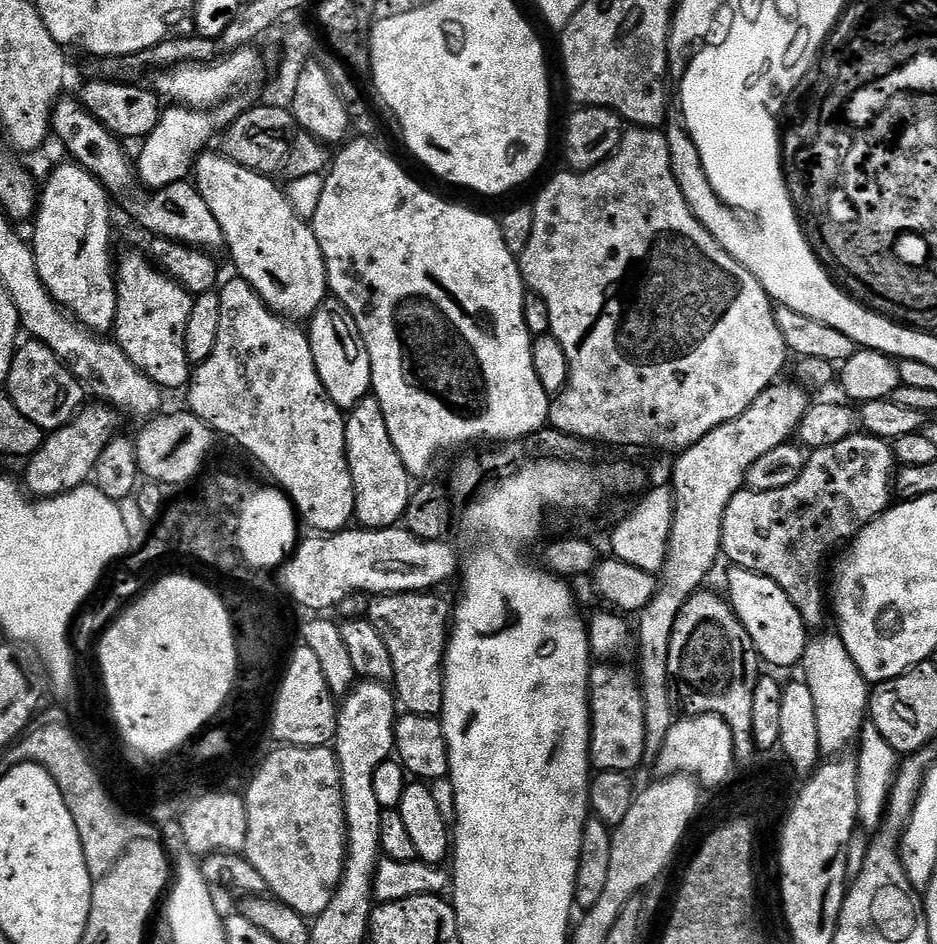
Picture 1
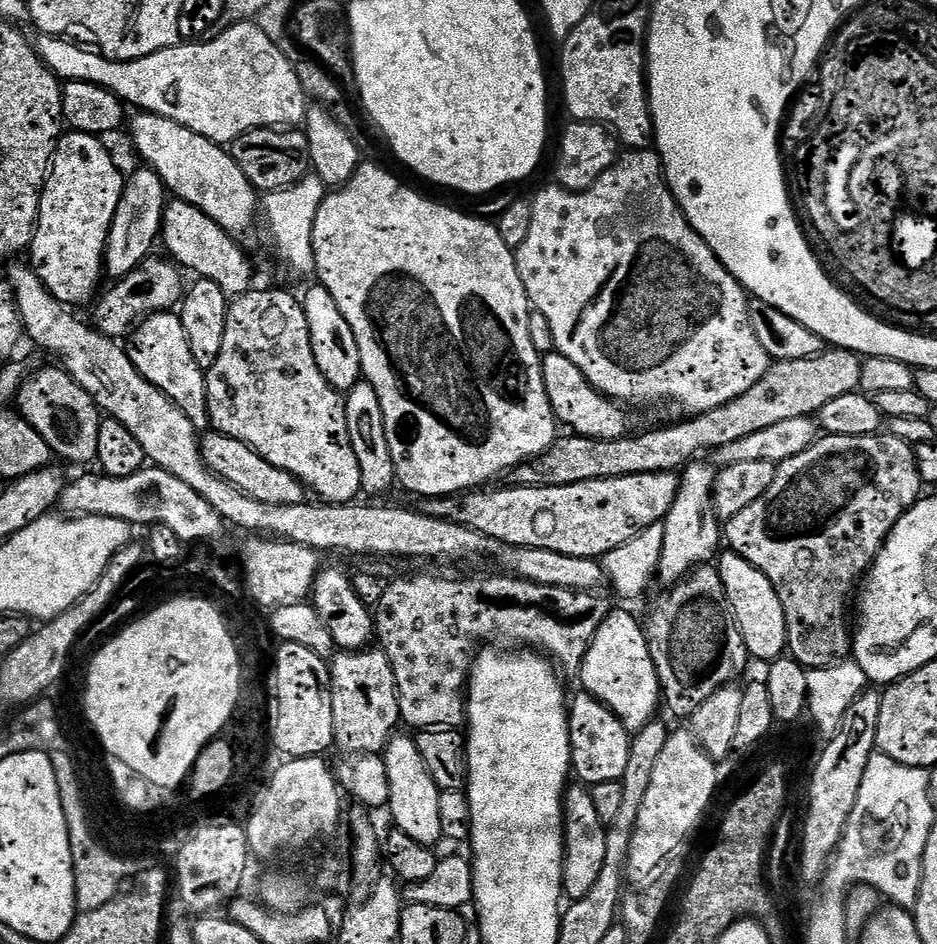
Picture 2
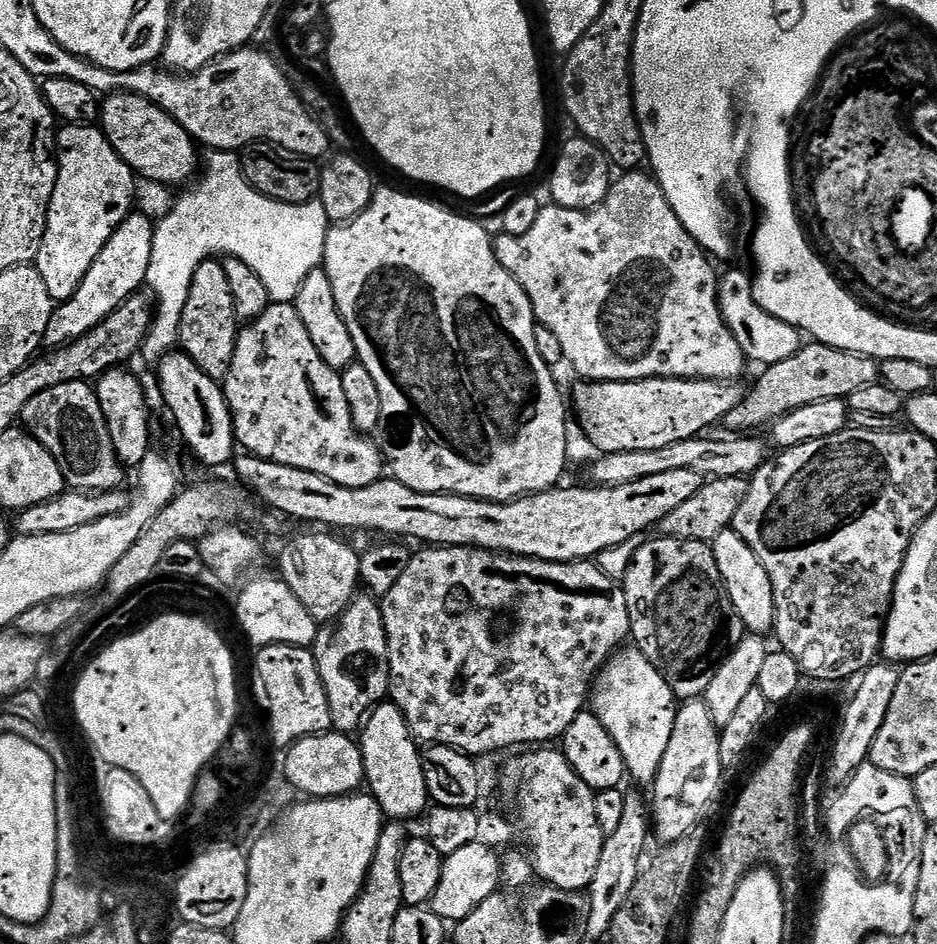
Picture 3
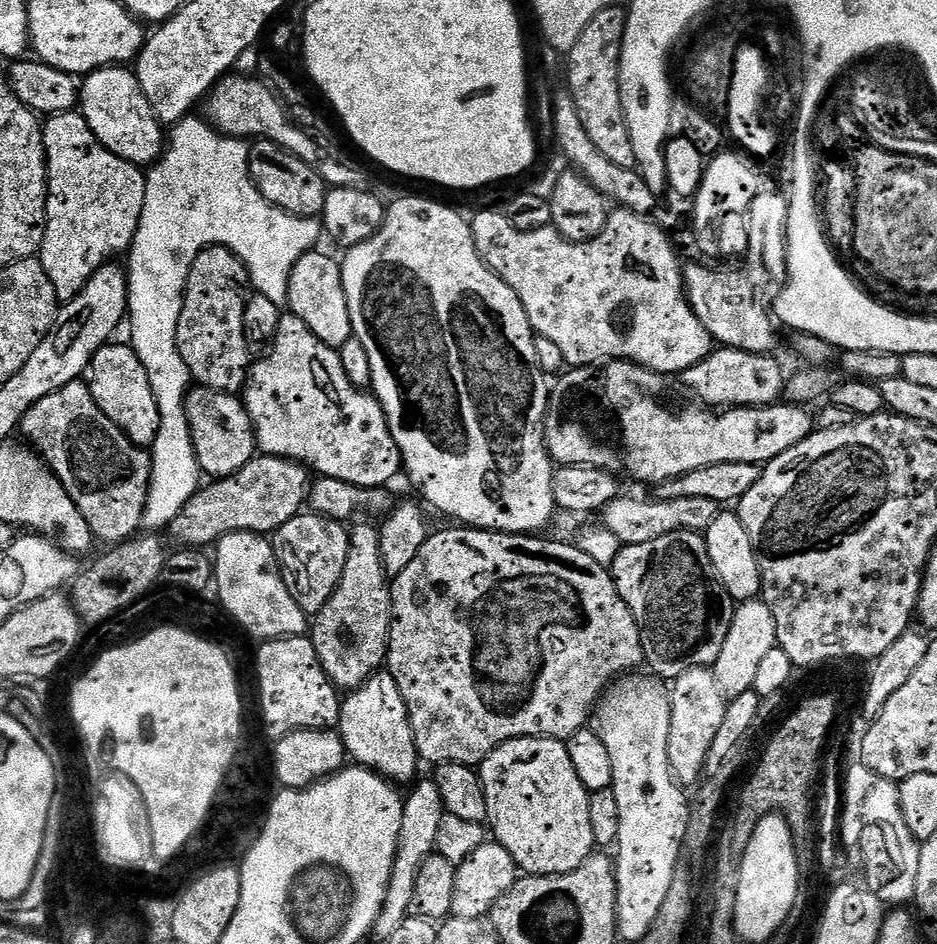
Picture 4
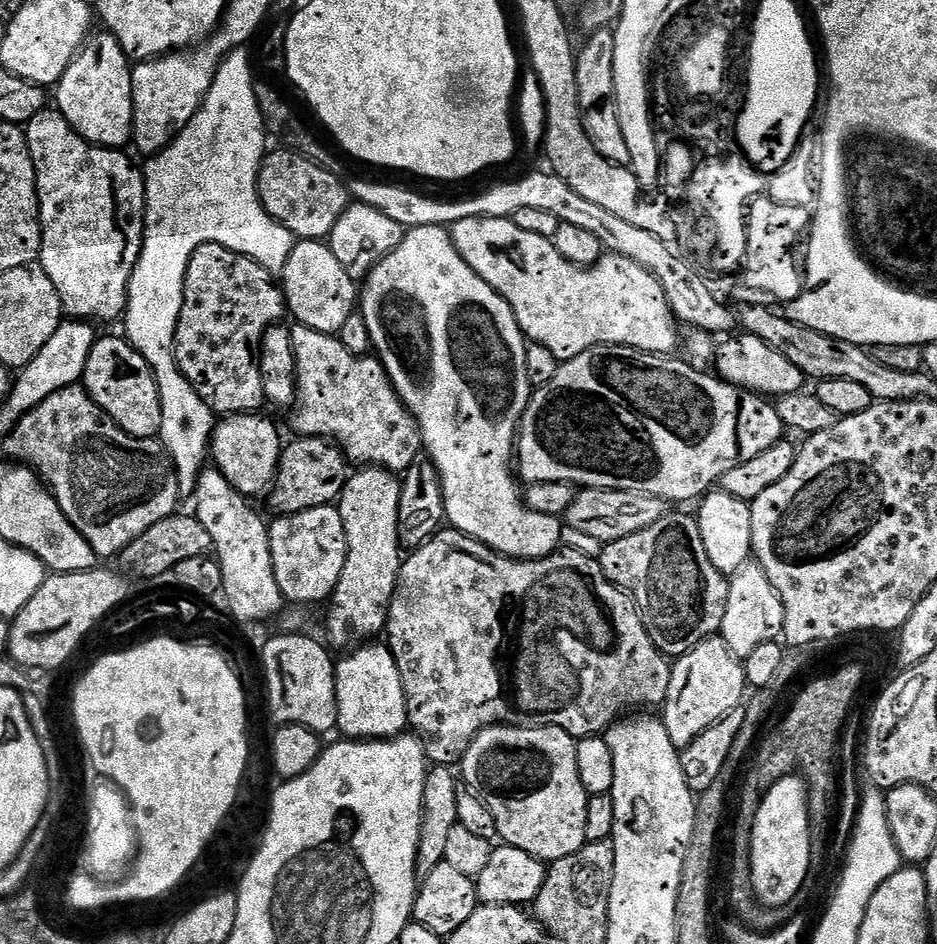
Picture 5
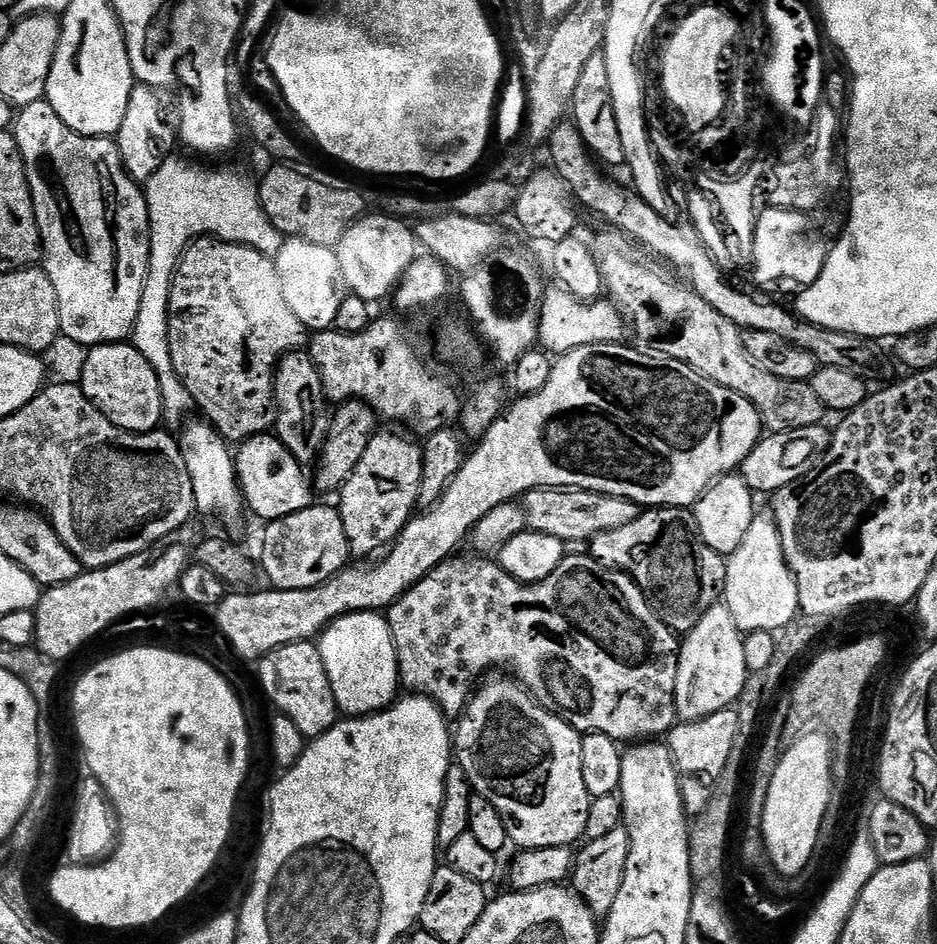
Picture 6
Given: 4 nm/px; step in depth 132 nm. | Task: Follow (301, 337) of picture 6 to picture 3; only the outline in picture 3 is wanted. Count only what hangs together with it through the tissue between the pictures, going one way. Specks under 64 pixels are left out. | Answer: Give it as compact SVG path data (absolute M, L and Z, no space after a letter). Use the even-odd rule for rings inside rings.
M216 258L203 260L198 270L194 270L194 278L190 282L190 294L180 315L179 347L195 362L198 370L202 370L202 374L217 382L223 382L230 370L230 362L234 358L237 335L238 321L234 310L234 294L230 294L230 281L226 278L224 265Z

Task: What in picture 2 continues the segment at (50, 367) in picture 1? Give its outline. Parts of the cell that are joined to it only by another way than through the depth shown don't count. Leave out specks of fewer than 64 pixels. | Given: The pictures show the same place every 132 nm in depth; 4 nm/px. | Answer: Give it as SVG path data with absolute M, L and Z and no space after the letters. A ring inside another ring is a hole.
M63 367L44 368L41 372L33 371L20 388L18 397L18 411L20 415L46 438L46 442L52 448L57 457L70 460L74 464L92 464L98 454L98 430L102 419L102 409L96 405L95 398L74 379Z

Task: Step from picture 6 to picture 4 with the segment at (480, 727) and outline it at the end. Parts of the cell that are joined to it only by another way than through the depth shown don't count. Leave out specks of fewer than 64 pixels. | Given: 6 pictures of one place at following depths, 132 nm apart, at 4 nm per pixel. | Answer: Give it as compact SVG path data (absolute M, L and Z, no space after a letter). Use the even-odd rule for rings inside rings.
M523 736L517 740L508 740L499 744L491 754L478 766L482 790L486 798L486 810L488 818L487 827L494 835L495 843L500 844L506 850L510 850L510 858L514 858L517 869L521 873L530 876L561 876L578 870L589 856L593 855L596 843L594 842L594 830L590 830L590 793L586 786L582 786L582 778L578 778L578 770L574 770L574 762L570 762L568 746L564 740L552 740L549 736Z

